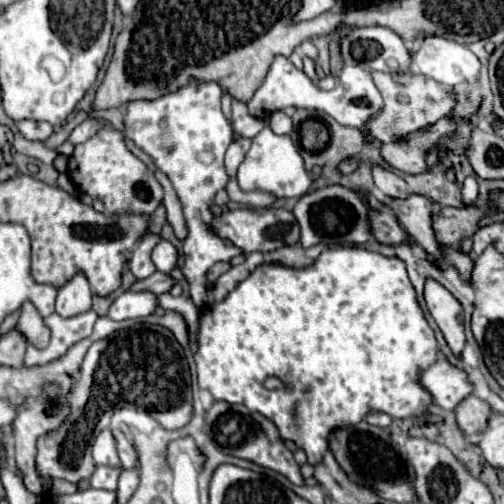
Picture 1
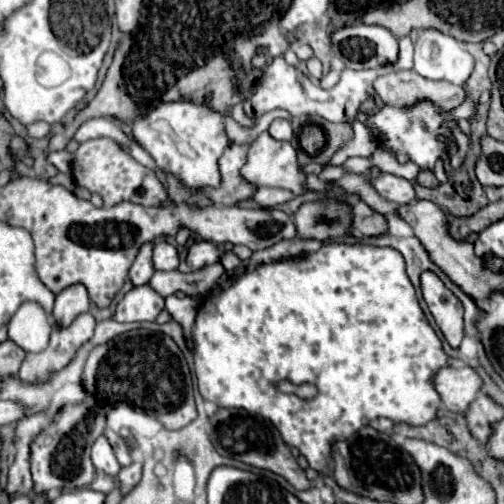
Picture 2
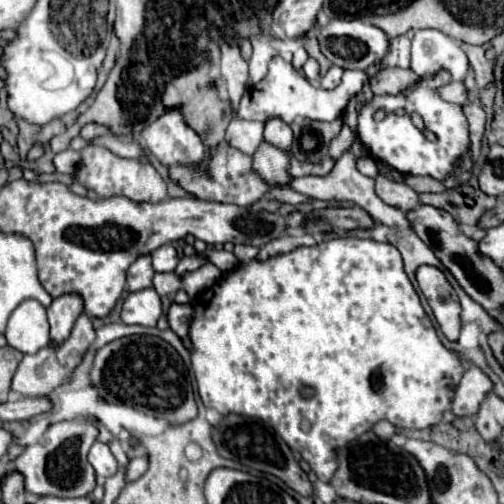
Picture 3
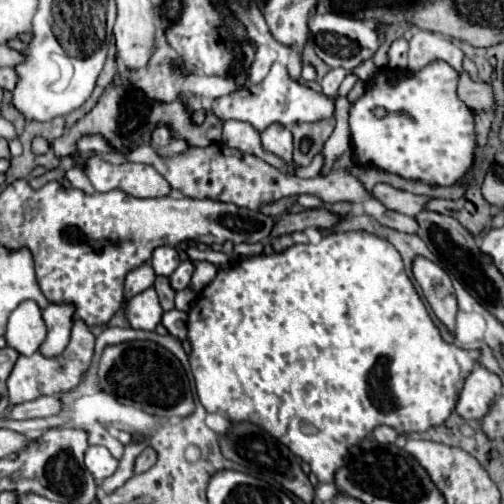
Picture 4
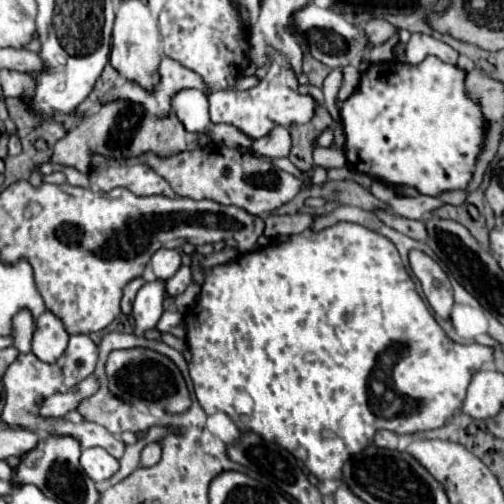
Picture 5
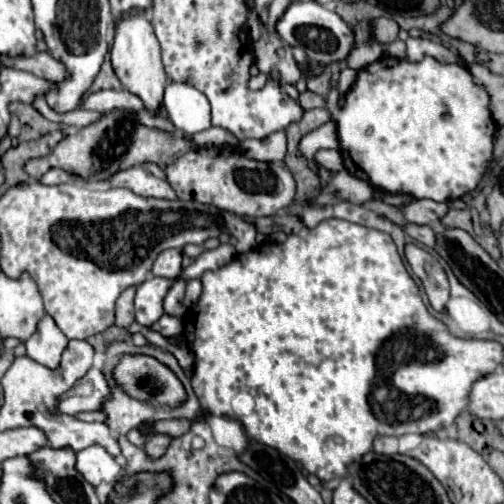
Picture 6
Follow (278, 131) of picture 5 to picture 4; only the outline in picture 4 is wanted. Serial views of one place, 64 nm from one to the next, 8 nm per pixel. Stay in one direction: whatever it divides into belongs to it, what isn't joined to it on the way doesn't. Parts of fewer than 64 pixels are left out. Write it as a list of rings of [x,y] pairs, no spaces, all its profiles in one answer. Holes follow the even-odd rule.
[[[272,124],[262,132],[262,148],[284,158],[288,162],[288,172],[292,172],[292,132],[282,124]]]

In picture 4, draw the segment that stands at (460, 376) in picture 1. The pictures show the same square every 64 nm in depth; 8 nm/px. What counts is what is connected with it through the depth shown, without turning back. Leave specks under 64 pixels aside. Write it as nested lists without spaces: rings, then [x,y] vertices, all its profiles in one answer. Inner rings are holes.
[[[476,366],[464,384],[460,400],[456,404],[456,412],[466,420],[480,420],[492,410],[494,398],[500,394],[502,394],[500,376],[486,370],[484,366]]]

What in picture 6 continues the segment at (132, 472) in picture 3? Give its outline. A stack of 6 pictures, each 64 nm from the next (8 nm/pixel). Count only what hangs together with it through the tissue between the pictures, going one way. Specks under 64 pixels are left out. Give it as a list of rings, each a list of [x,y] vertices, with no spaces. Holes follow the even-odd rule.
[[[154,434],[154,436],[148,438],[148,442],[144,446],[144,452],[150,458],[160,458],[166,452],[166,448],[170,446],[170,442],[172,442],[170,436],[166,436],[166,434]]]

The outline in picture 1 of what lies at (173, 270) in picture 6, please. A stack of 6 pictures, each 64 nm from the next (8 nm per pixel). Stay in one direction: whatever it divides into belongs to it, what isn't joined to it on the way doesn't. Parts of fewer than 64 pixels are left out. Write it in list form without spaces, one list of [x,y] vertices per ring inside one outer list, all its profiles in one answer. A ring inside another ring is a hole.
[[[160,240],[152,250],[152,262],[160,272],[172,272],[178,262],[176,248],[168,240]]]

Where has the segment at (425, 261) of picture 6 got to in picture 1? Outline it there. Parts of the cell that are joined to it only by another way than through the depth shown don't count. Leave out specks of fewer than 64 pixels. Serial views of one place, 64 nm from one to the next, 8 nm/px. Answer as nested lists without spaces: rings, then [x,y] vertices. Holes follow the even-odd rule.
[[[428,278],[424,284],[426,306],[436,320],[440,332],[444,334],[448,346],[456,356],[460,356],[464,348],[464,310],[462,304],[436,280]]]

